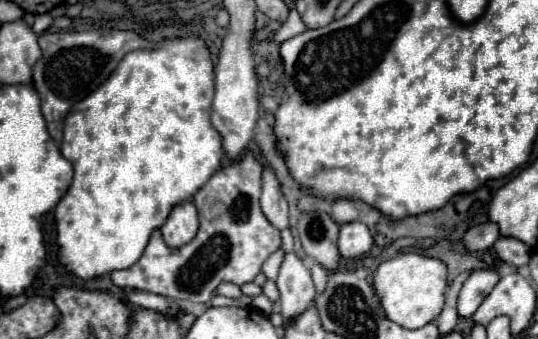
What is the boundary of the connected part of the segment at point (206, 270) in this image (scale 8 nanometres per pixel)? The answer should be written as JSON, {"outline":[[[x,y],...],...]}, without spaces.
{"outline":[[[245,151],[239,161],[215,171],[213,177],[195,193],[201,221],[195,239],[181,249],[173,249],[165,245],[161,231],[155,229],[141,259],[129,269],[117,269],[111,273],[113,283],[121,289],[139,289],[177,301],[205,303],[223,281],[237,285],[253,281],[261,271],[263,261],[281,247],[279,229],[269,225],[259,207],[261,169],[263,165],[255,155]]]}

